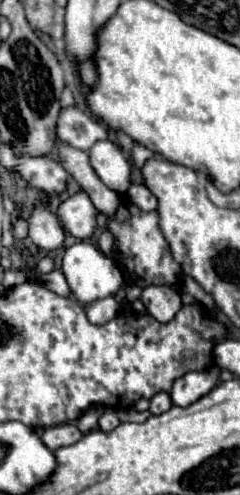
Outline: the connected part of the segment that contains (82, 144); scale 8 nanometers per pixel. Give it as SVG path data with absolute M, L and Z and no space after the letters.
M76 106L60 110L56 134L62 142L78 150L90 150L94 142L108 138L108 128L102 122L96 122Z

